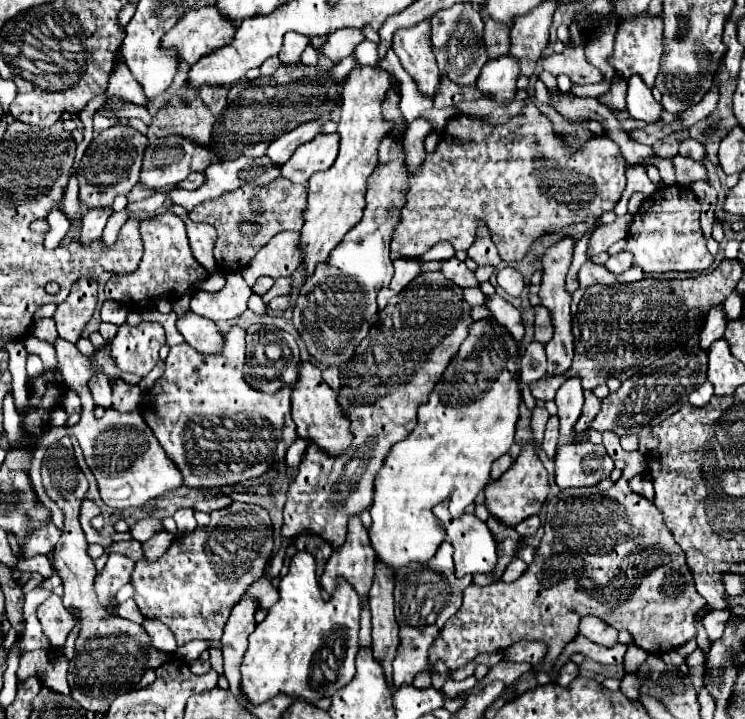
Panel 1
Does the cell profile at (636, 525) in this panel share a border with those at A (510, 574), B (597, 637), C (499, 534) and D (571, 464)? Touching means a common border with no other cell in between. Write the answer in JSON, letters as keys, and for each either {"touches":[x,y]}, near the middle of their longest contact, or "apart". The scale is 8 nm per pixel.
{"A":{"touches":[516,579]},"B":{"touches":[598,618]},"C":{"touches":[485,584]},"D":{"touches":[578,487]}}

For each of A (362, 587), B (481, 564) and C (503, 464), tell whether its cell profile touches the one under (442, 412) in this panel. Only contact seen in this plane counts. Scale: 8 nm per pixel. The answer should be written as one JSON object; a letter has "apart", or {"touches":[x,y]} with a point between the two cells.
{"A":{"touches":[372,545]},"B":{"touches":[449,511]},"C":{"touches":[492,465]}}

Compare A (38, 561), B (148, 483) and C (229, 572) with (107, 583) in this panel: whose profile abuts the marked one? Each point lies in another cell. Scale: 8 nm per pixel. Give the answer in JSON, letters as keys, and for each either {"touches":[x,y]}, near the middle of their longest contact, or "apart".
{"A":"apart","B":"apart","C":{"touches":[132,571]}}

